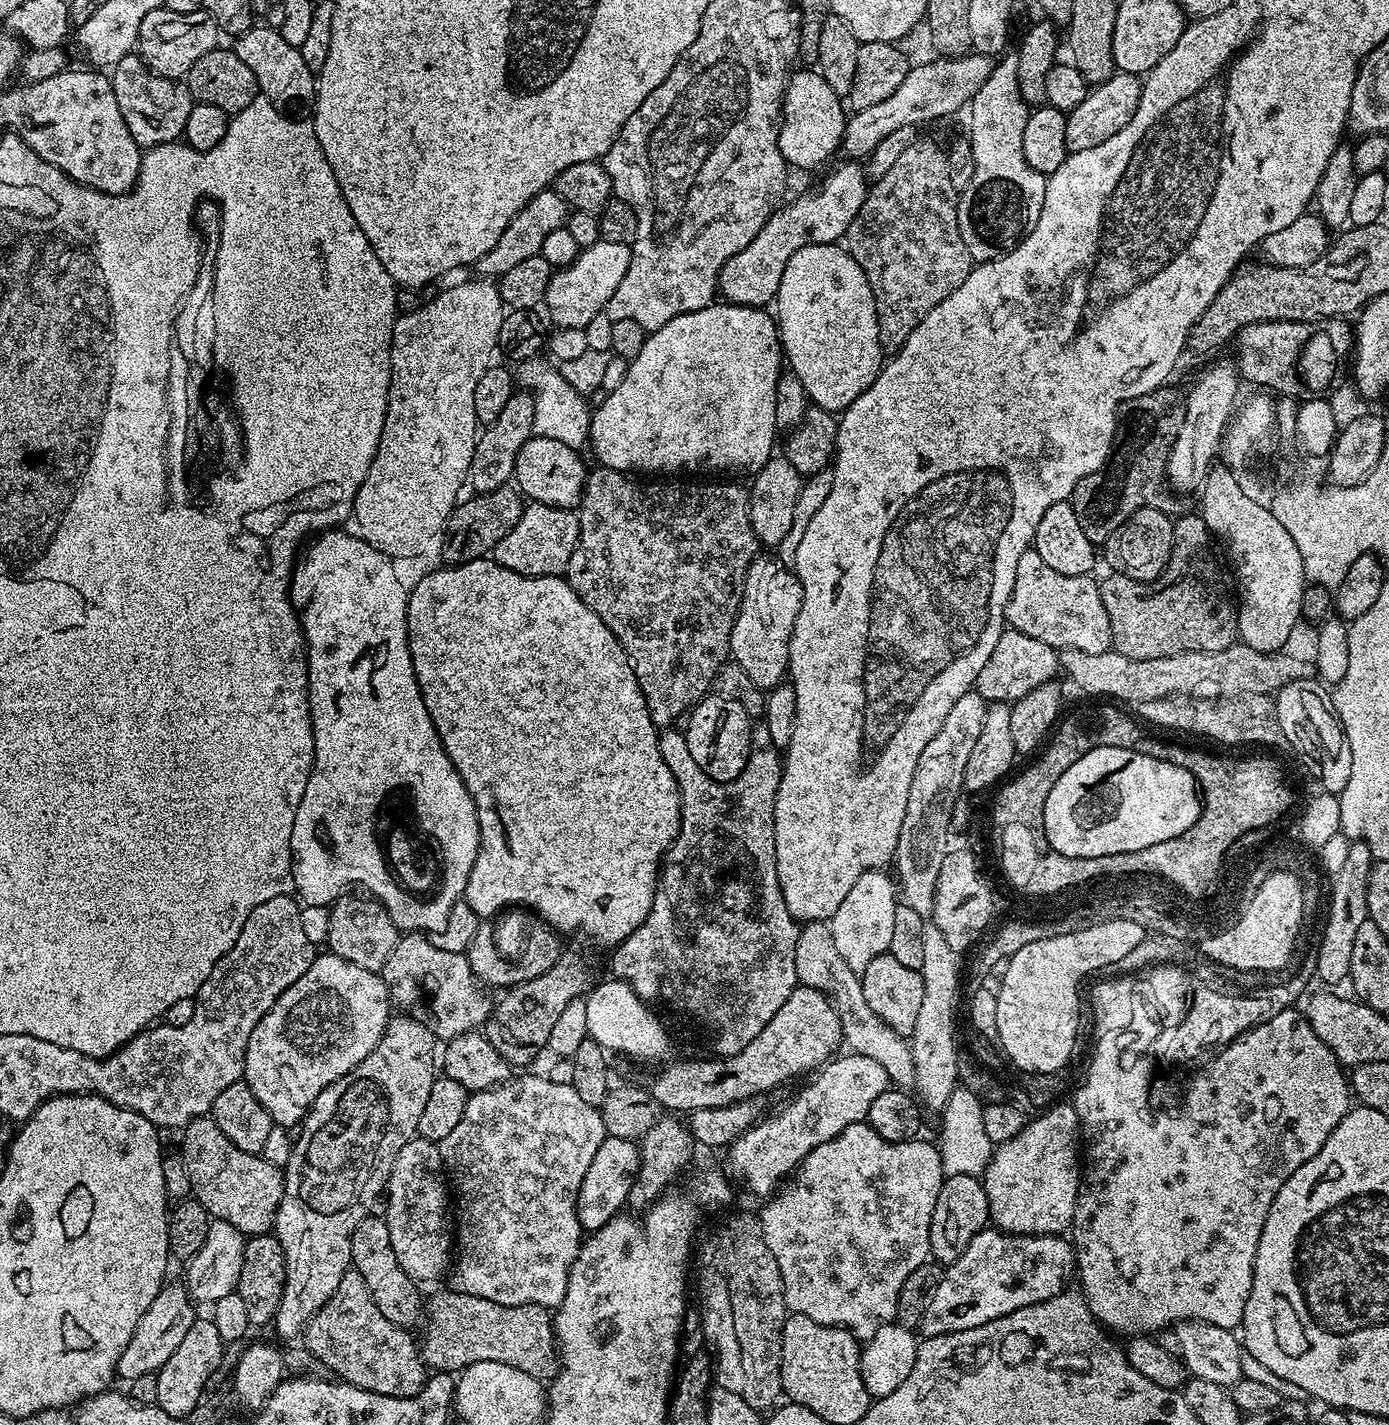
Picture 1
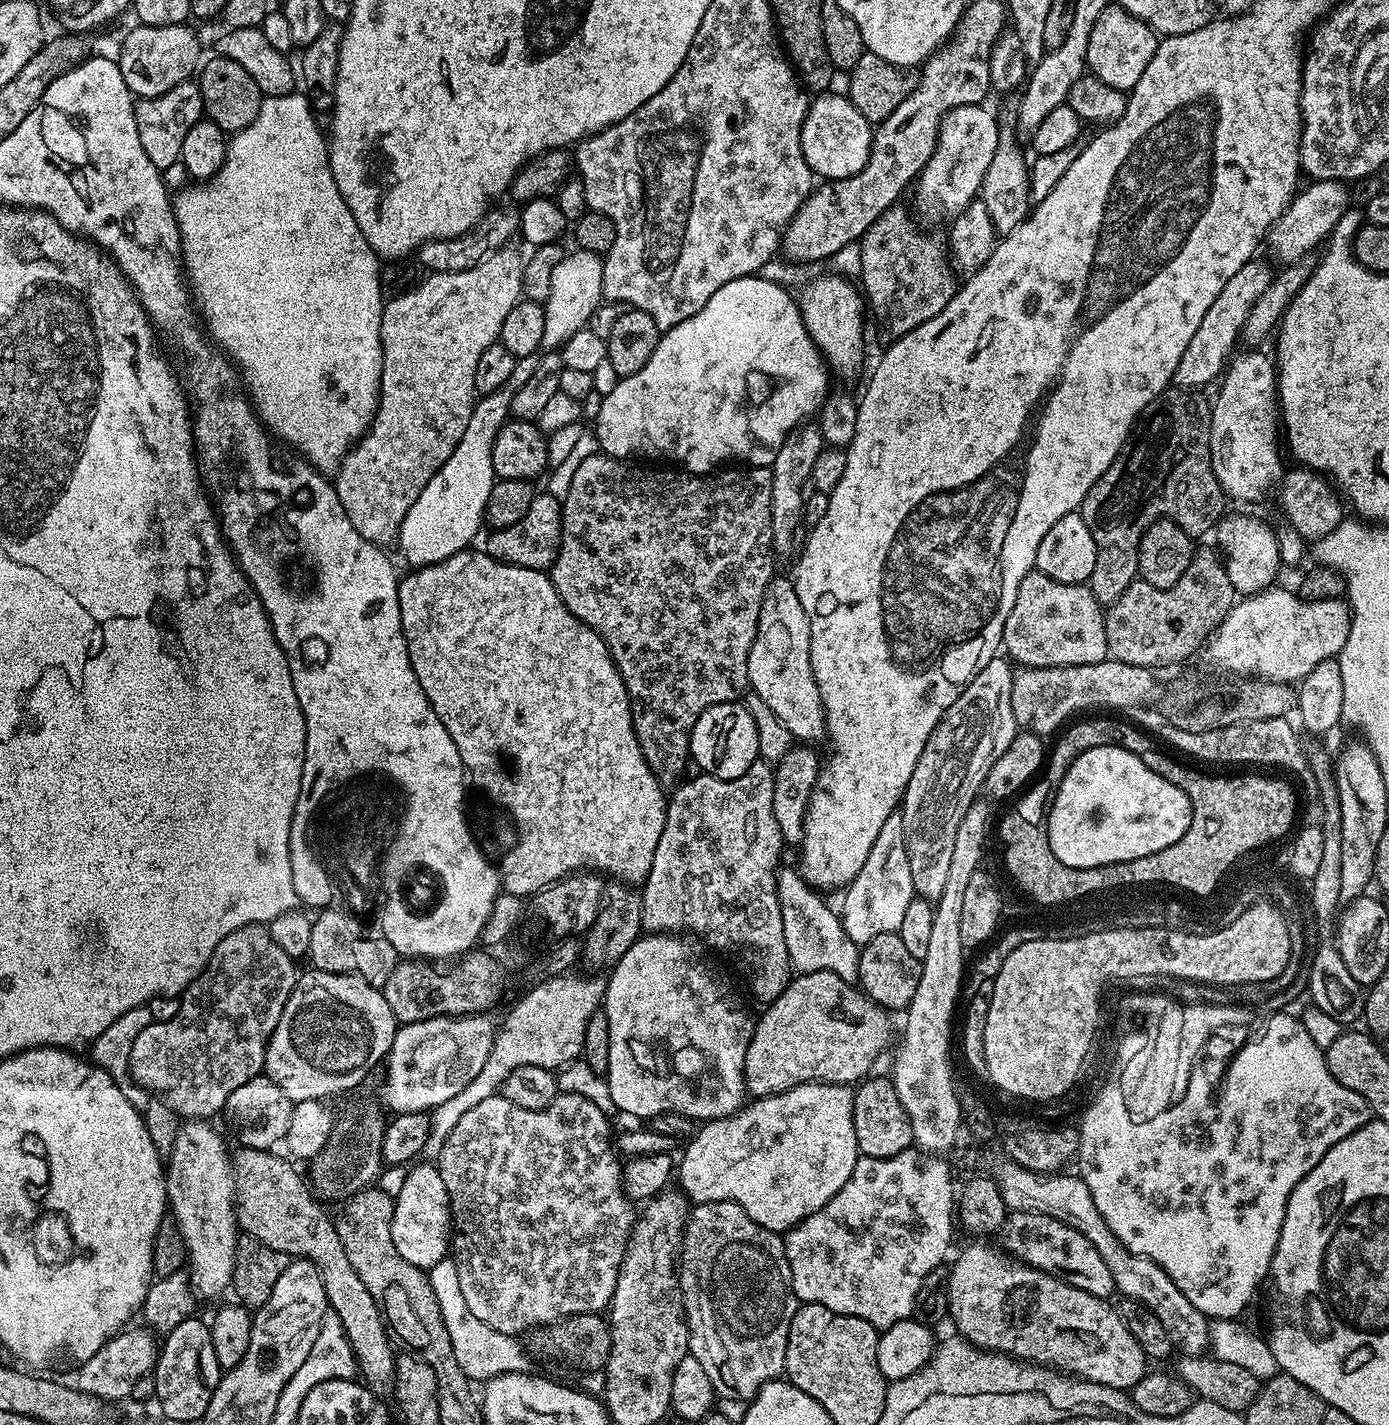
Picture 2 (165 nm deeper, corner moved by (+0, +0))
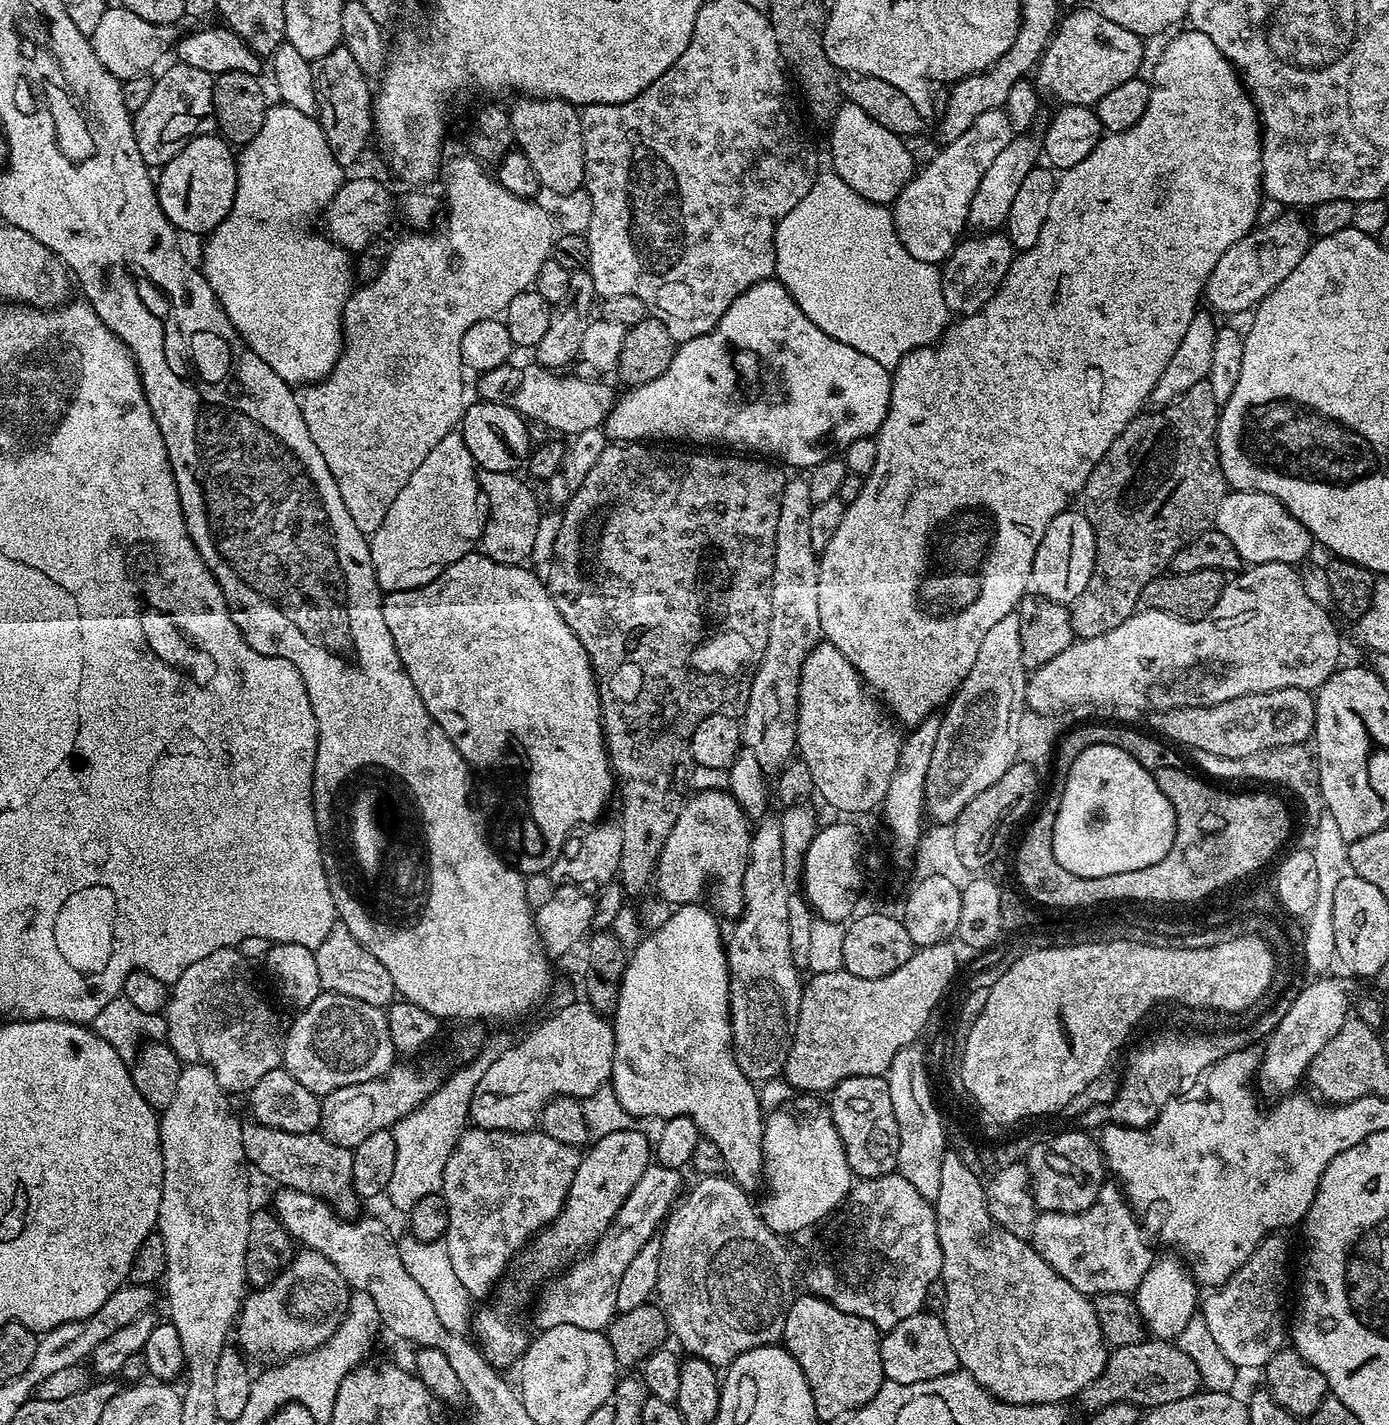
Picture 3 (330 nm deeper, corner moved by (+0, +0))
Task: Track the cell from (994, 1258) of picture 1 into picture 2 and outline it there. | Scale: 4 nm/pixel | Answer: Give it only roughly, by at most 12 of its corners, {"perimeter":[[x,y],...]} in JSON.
{"perimeter":[[1009,1211],[998,1244],[1086,1294],[1117,1291],[1087,1238],[1046,1214]]}

